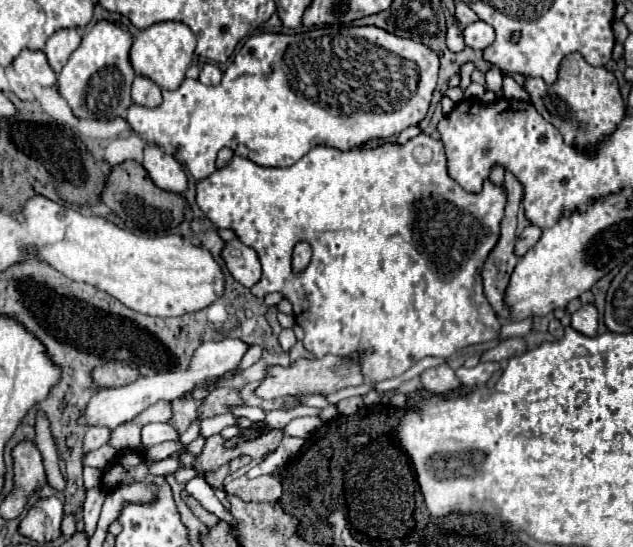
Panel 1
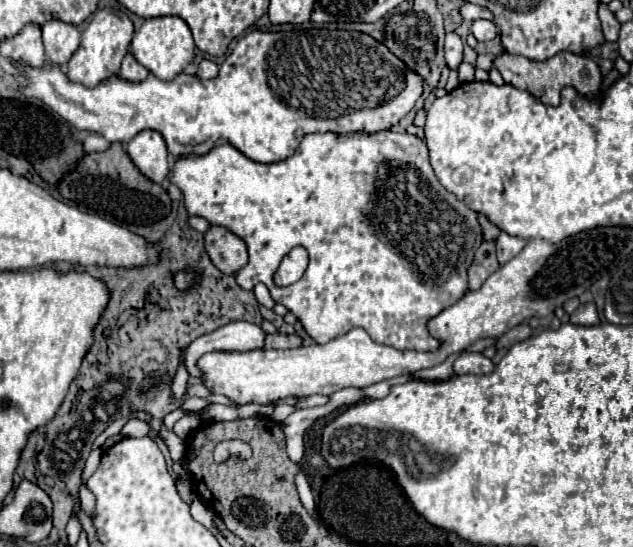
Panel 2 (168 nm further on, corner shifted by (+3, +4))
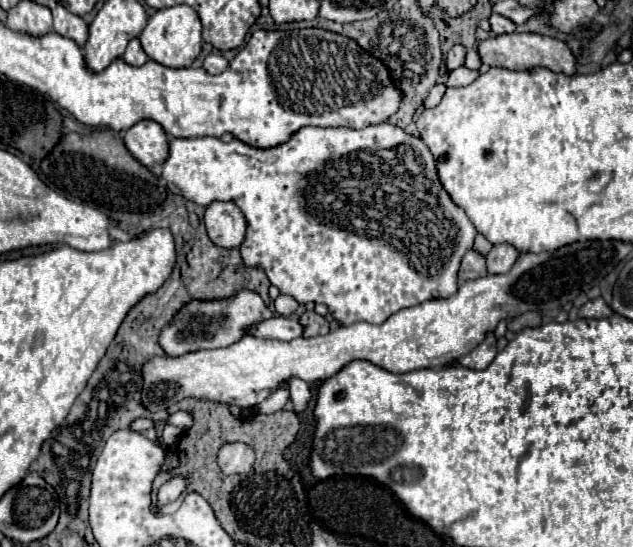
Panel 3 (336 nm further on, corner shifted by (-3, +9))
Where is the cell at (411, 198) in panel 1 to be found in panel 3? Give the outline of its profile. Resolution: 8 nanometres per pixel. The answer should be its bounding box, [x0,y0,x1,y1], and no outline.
[162,123,476,325]

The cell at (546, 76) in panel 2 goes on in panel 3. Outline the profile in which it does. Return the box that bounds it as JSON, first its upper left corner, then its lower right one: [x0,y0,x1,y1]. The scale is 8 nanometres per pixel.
[478,33,576,73]

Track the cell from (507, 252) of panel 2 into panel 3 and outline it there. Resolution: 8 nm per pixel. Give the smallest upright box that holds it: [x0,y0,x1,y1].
[486,245,518,275]

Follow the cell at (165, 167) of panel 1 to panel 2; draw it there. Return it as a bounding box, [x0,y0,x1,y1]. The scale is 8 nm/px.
[126,130,170,184]

